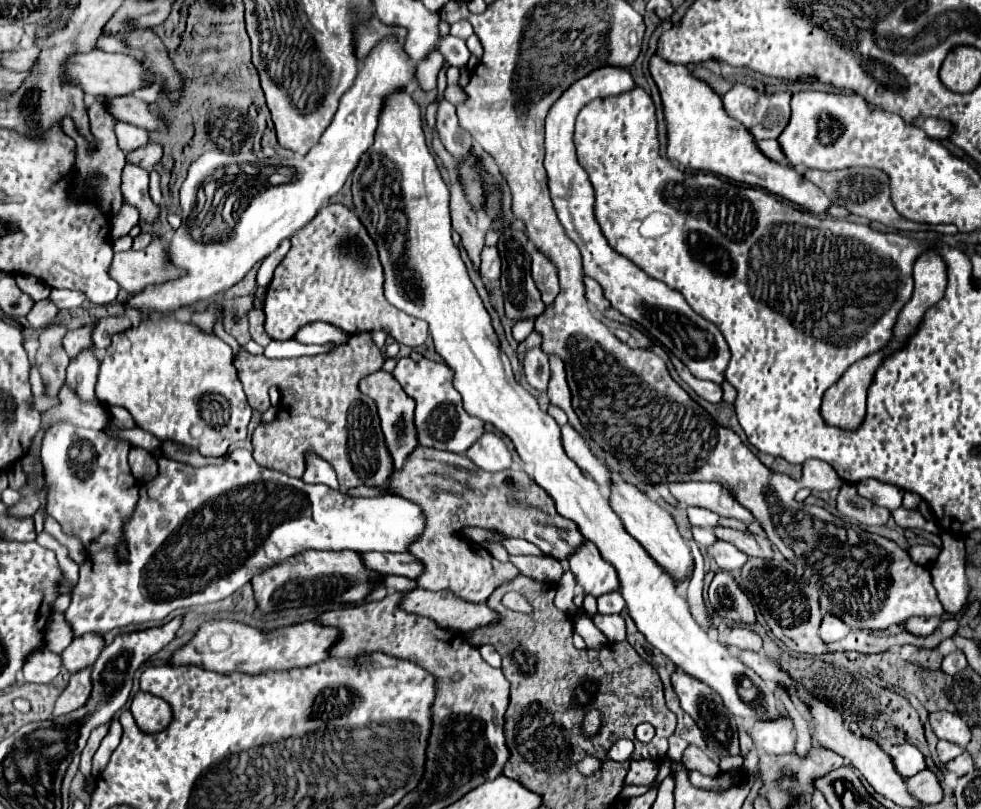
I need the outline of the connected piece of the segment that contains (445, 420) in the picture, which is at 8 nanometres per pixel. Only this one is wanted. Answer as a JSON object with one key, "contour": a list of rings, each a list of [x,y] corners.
{"contour":[[[403,357],[397,361],[393,377],[401,383],[405,393],[417,401],[415,429],[419,445],[451,453],[465,453],[479,439],[479,435],[483,433],[483,421],[465,413],[461,395],[453,389],[451,383],[453,373],[445,363],[435,363],[426,358],[415,361],[411,357]]]}

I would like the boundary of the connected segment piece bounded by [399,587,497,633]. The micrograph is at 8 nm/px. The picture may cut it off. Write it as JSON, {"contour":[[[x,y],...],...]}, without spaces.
{"contour":[[[415,587],[403,593],[399,607],[407,613],[429,617],[443,629],[455,629],[463,633],[497,619],[495,611],[491,611],[485,603],[463,601],[451,591],[423,591]]]}

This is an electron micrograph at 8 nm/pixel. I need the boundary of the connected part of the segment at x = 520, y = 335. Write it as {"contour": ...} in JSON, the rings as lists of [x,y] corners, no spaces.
{"contour":[[[517,321],[517,323],[513,325],[511,335],[513,335],[513,339],[515,339],[517,343],[521,343],[521,341],[527,339],[527,335],[529,335],[531,331],[533,331],[533,321]]]}

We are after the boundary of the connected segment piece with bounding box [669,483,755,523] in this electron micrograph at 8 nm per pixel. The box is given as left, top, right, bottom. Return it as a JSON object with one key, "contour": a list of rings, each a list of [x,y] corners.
{"contour":[[[669,483],[669,491],[685,507],[703,507],[717,513],[719,517],[733,517],[743,523],[755,521],[755,517],[743,509],[719,483]]]}

